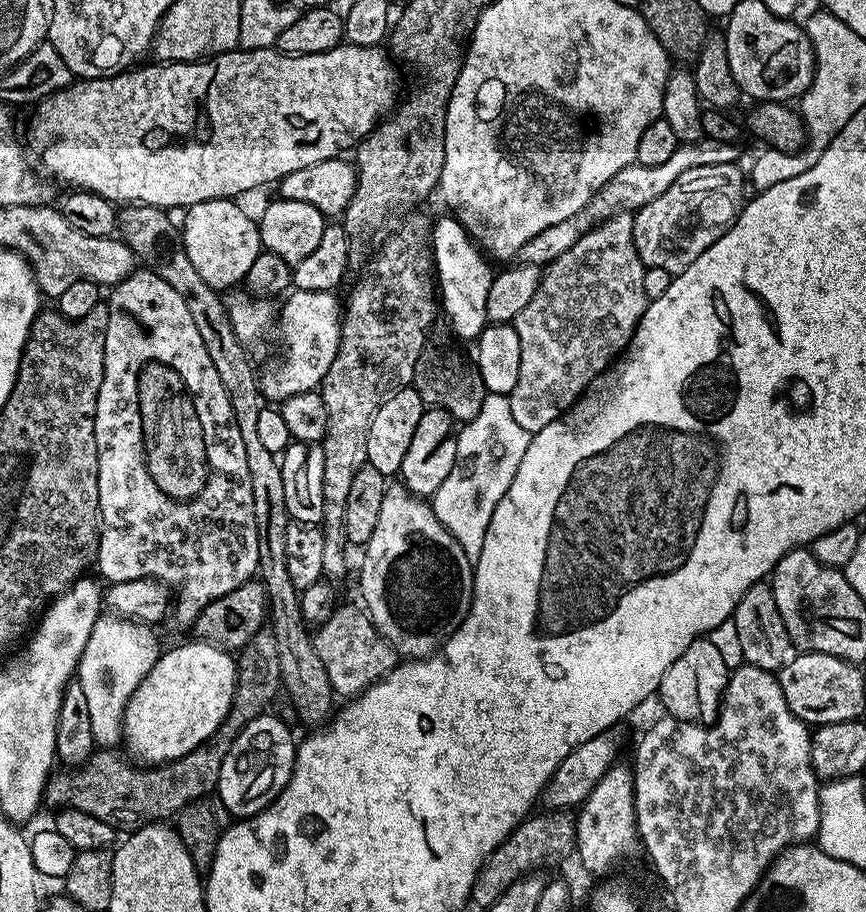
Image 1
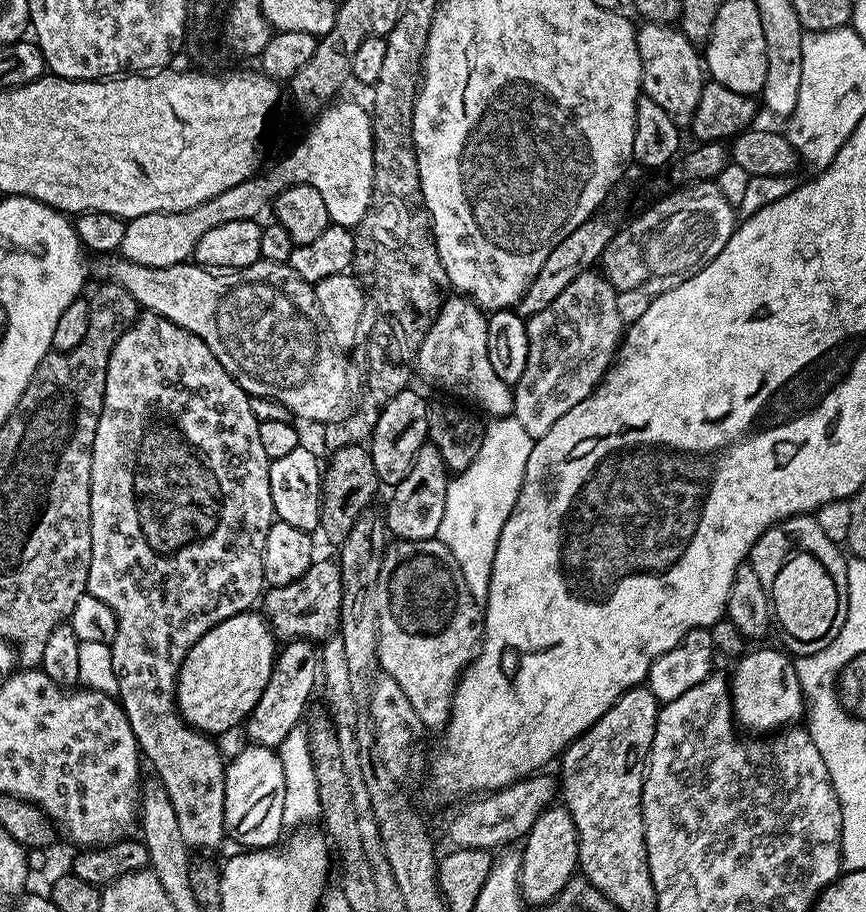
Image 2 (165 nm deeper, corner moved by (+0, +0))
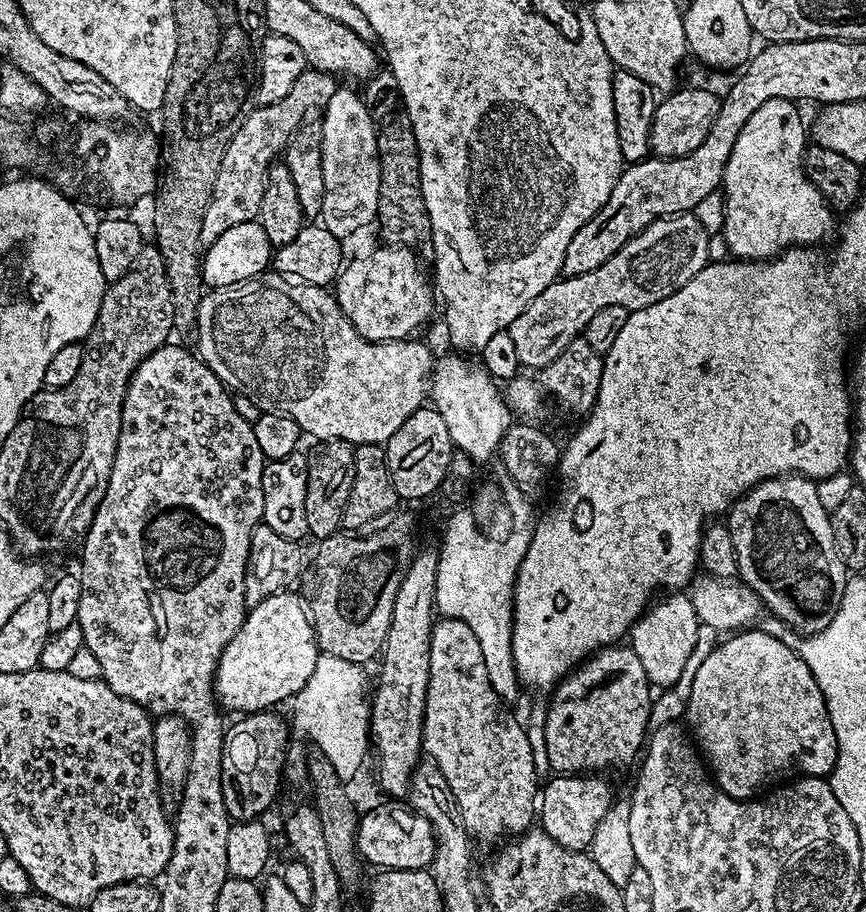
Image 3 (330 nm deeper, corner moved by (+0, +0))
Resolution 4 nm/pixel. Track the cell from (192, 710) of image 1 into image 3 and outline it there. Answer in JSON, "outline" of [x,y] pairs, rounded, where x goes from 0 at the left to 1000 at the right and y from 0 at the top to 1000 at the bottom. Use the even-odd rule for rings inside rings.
{"outline":[[[333,647],[322,649],[294,663],[283,674],[279,686],[270,695],[270,700],[266,700],[261,713],[256,713],[249,731],[247,758],[251,769],[260,777],[263,775],[266,780],[273,781],[271,783],[285,783],[323,774],[319,772],[326,771],[327,768],[328,771],[336,769],[337,764],[349,757],[349,752],[353,752],[358,739],[363,739],[367,712],[360,681],[356,679],[351,659],[345,652],[337,650],[336,654],[335,650]]]}

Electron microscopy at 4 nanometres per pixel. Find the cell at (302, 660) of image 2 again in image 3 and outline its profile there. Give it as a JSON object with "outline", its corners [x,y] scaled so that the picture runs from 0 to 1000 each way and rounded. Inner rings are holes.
{"outline":[[[322,780],[289,781],[278,784],[274,794],[262,795],[256,827],[256,875],[261,879],[261,893],[269,901],[300,899],[323,868],[335,794],[319,781]]]}

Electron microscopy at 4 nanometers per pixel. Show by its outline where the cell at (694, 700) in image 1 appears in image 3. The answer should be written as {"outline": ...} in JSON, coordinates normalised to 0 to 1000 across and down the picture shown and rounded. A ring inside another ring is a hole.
{"outline":[[[771,651],[763,662],[754,661],[744,674],[730,685],[727,709],[737,717],[749,747],[763,755],[773,754],[788,742],[797,715],[805,703],[806,673],[794,651]],[[758,662],[758,663],[756,663]],[[762,750],[762,751],[761,751]]]}

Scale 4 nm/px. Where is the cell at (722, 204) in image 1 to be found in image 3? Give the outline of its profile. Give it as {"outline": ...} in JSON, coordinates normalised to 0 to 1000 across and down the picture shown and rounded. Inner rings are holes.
{"outline":[[[804,235],[769,237],[746,248],[734,259],[729,259],[691,296],[677,300],[643,305],[584,362],[602,400],[606,405],[629,404],[658,375],[673,365],[681,349],[700,336],[723,336],[726,340],[755,336],[764,327],[774,327],[806,296],[820,287],[818,281],[818,254]]]}

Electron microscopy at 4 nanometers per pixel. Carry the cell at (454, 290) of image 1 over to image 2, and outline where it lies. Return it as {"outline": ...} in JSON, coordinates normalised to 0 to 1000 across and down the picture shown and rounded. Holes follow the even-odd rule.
{"outline":[[[516,326],[480,389],[479,405],[486,412],[517,429],[554,443],[567,457],[588,456],[592,427],[574,412],[565,393],[562,345],[539,326]]]}

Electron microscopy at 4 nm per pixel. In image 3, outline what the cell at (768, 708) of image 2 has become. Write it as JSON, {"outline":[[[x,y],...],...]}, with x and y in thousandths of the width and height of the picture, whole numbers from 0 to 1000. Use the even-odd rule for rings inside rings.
{"outline":[[[855,691],[830,703],[820,721],[811,727],[803,740],[793,789],[793,797],[820,843],[822,854],[849,877],[876,874],[883,866],[911,853],[960,852],[965,839],[963,796],[958,792],[952,762],[935,730],[926,726],[915,706],[904,706],[902,702],[880,691]]]}

